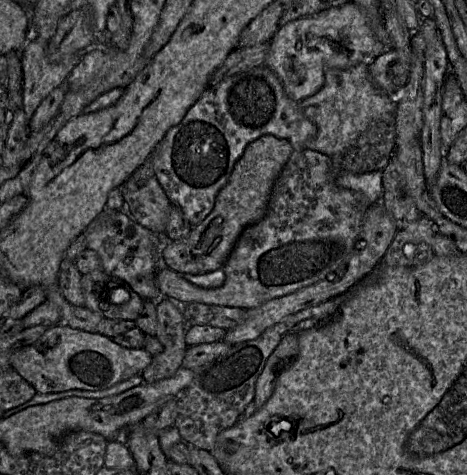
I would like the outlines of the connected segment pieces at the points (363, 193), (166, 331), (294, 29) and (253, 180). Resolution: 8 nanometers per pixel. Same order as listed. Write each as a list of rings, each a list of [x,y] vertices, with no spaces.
[[[372,171],[363,174],[340,174],[335,182],[338,186],[355,192],[367,205],[380,202],[383,193],[382,171]]]
[[[160,297],[156,301],[158,319],[156,337],[163,350],[153,357],[152,363],[141,373],[144,383],[151,384],[172,377],[183,364],[188,349],[185,343],[188,325],[181,306],[169,298]]]
[[[348,1],[286,23],[269,41],[264,64],[281,80],[288,97],[299,102],[323,86],[326,69],[369,64],[384,52],[385,46],[375,37],[365,12]]]
[[[263,135],[249,143],[235,163],[227,183],[217,194],[210,214],[201,223],[194,226],[185,239],[167,242],[161,246],[162,265],[180,275],[198,275],[222,268],[243,231],[258,223],[265,216],[273,186],[292,152],[293,148],[286,139],[272,135]]]

